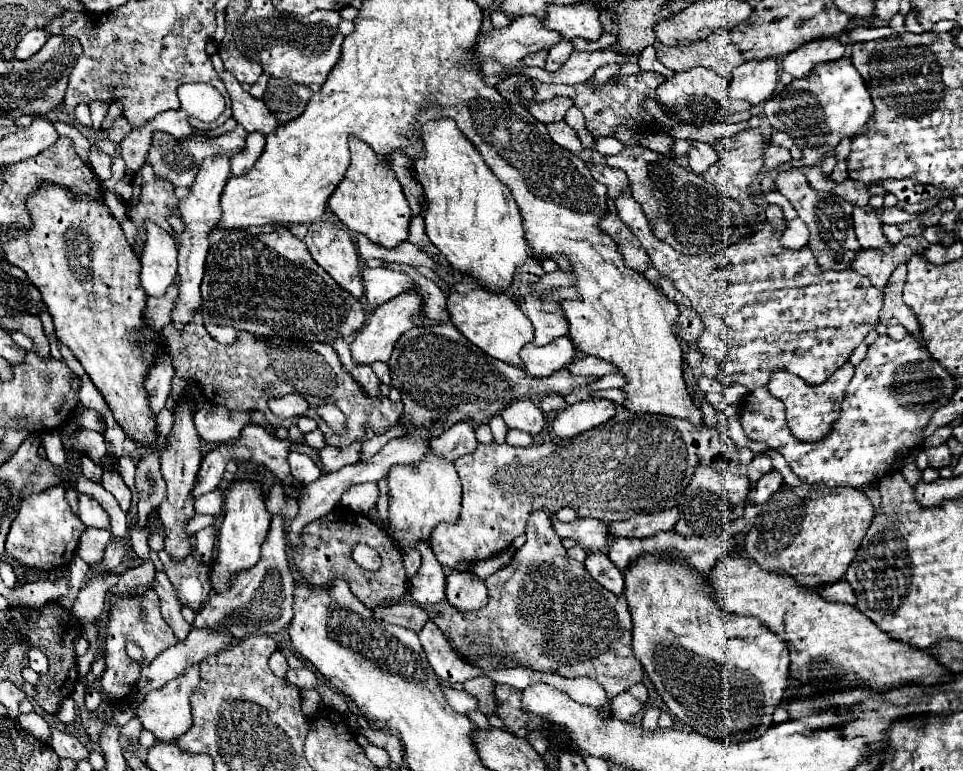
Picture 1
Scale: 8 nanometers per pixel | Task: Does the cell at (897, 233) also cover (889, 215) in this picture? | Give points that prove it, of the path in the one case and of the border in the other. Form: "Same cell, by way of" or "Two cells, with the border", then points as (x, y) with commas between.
Two cells, with the border (882, 224), (897, 225), (904, 224), (907, 222), (913, 223)

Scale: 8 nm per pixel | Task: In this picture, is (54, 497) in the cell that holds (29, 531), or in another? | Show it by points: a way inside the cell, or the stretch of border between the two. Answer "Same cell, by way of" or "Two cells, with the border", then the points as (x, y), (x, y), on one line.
Same cell, by way of (35, 514)

